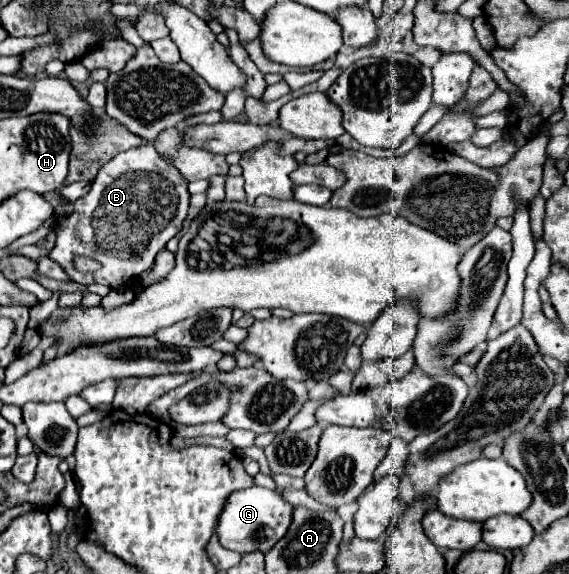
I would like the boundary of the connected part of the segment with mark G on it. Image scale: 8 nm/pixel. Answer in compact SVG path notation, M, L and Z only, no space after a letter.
M251 486L239 492L233 492L221 512L221 520L217 526L217 536L221 544L229 550L237 550L241 554L245 552L267 552L273 548L273 544L283 538L291 524L293 506L283 500L283 496L277 490L267 490L261 486Z

